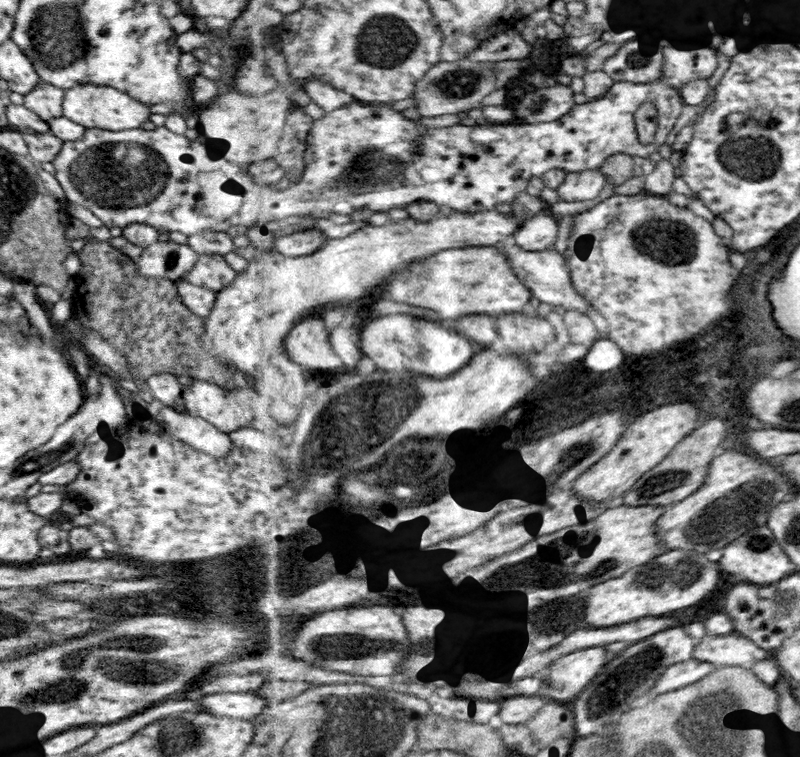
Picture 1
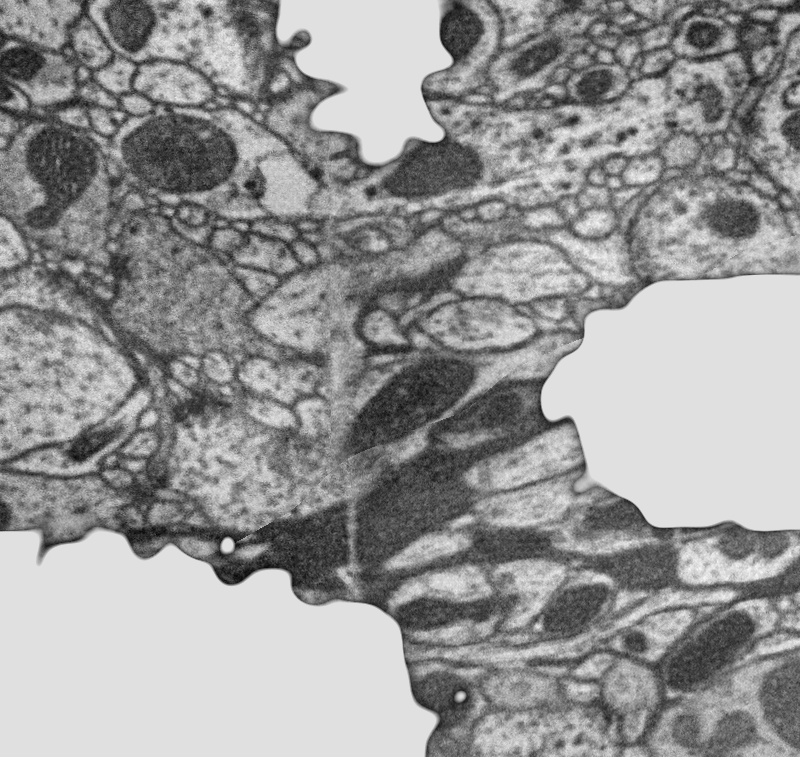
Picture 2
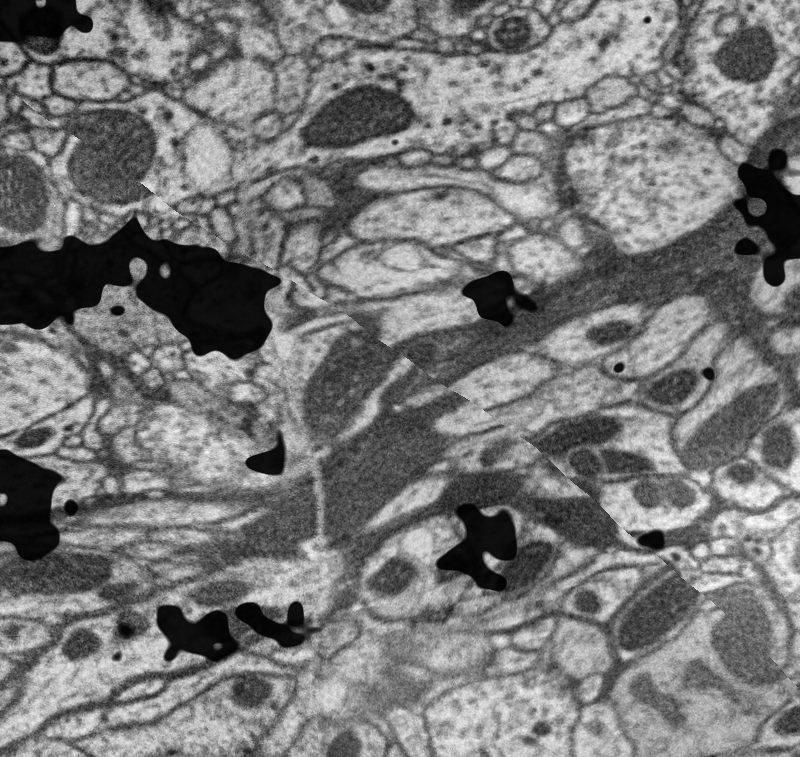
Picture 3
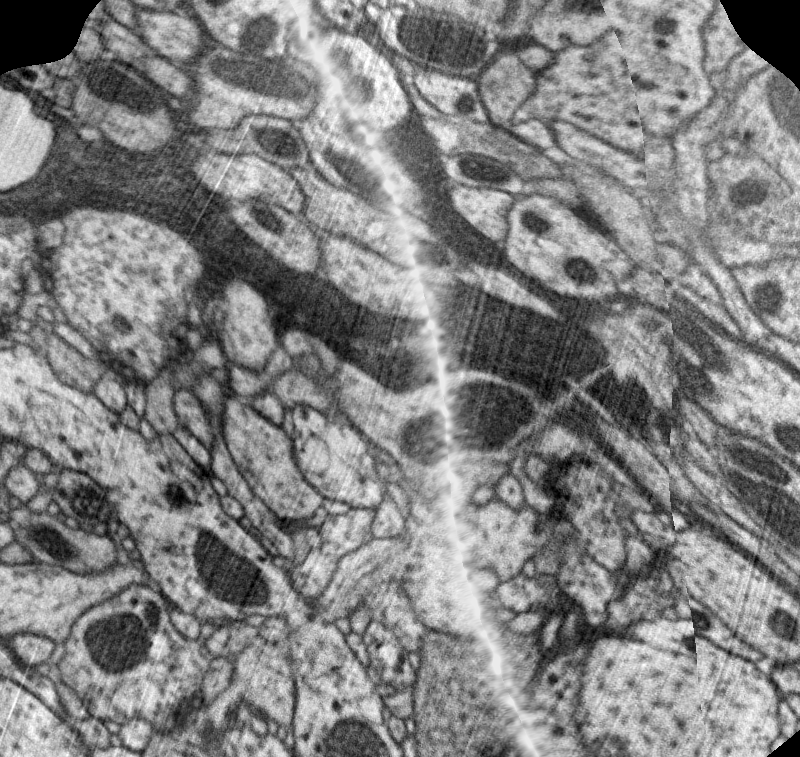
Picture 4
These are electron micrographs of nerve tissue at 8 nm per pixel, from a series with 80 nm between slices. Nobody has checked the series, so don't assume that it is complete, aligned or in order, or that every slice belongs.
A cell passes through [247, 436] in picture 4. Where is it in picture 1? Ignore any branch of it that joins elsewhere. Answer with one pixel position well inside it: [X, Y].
[478, 278]

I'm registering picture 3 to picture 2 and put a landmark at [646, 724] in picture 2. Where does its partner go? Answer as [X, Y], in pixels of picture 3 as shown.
[597, 685]

